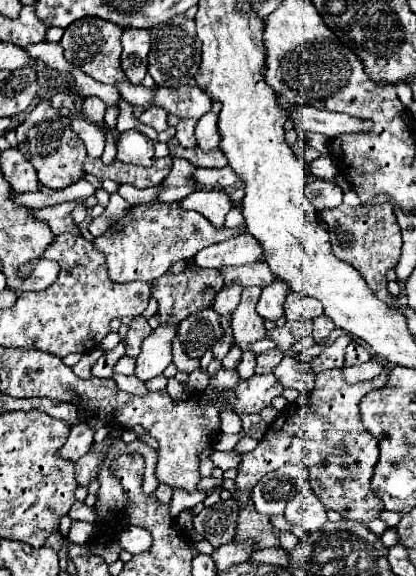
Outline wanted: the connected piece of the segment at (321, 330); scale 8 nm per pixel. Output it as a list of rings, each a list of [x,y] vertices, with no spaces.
[[[324,314],[322,316],[316,316],[313,320],[312,336],[314,336],[314,340],[320,342],[320,340],[328,338],[328,334],[330,334],[332,328],[334,328],[334,322],[328,316],[324,316]]]

